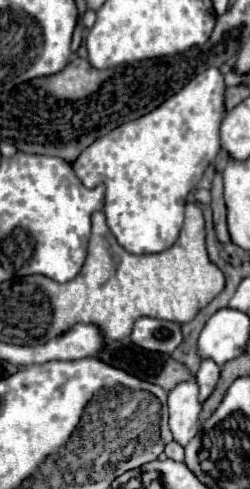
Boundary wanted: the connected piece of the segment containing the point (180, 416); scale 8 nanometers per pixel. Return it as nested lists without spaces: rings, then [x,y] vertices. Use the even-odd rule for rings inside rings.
[[[183,381],[169,391],[169,427],[173,439],[183,447],[199,431],[199,387],[195,381]]]

